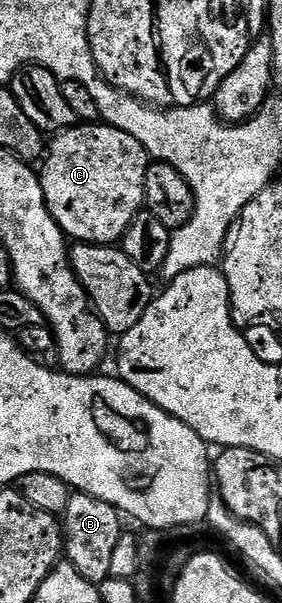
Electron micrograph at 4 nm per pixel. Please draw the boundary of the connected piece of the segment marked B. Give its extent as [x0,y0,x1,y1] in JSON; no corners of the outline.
[63,491,123,585]

